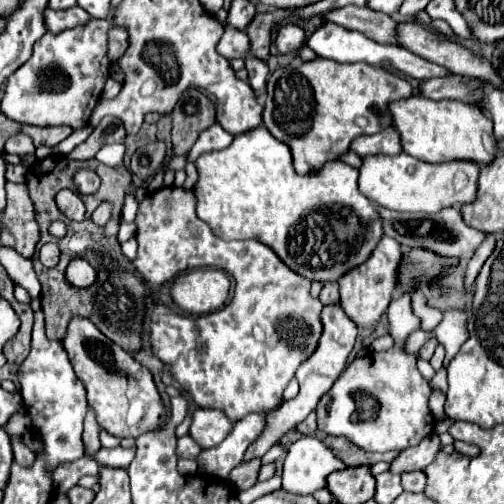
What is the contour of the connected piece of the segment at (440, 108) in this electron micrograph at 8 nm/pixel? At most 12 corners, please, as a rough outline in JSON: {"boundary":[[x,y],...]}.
{"boundary":[[420,91],[388,103],[402,151],[426,161],[496,157],[492,119]]}

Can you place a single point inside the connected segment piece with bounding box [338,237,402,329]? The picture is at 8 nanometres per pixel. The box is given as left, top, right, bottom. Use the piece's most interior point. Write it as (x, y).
(365, 293)

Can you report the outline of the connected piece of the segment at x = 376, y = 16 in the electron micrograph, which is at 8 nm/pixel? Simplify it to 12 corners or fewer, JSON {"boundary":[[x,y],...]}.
{"boundary":[[348,5],[324,13],[326,23],[396,43],[396,23],[370,7]]}

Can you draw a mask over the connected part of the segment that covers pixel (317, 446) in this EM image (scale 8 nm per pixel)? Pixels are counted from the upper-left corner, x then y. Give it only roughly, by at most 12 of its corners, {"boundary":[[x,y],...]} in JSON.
{"boundary":[[318,437],[288,447],[282,489],[310,495],[344,465]]}

